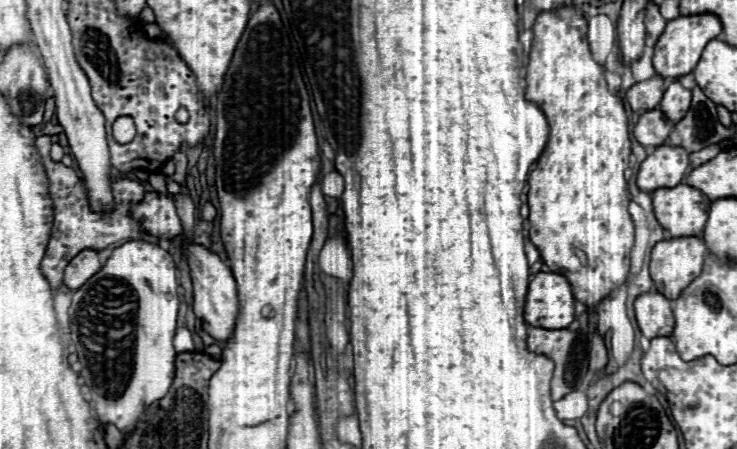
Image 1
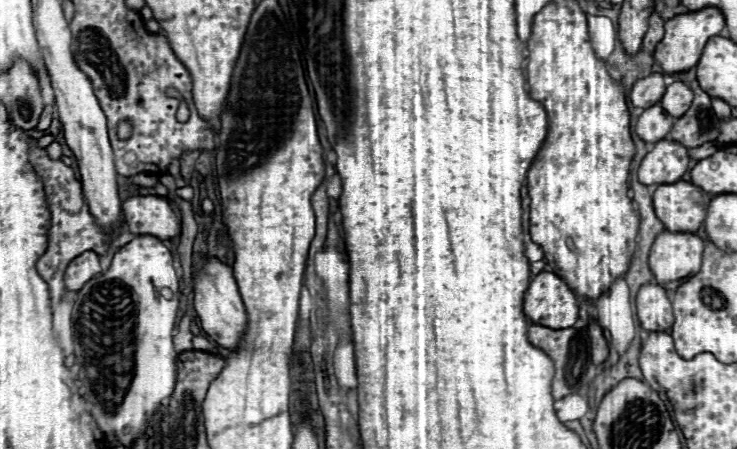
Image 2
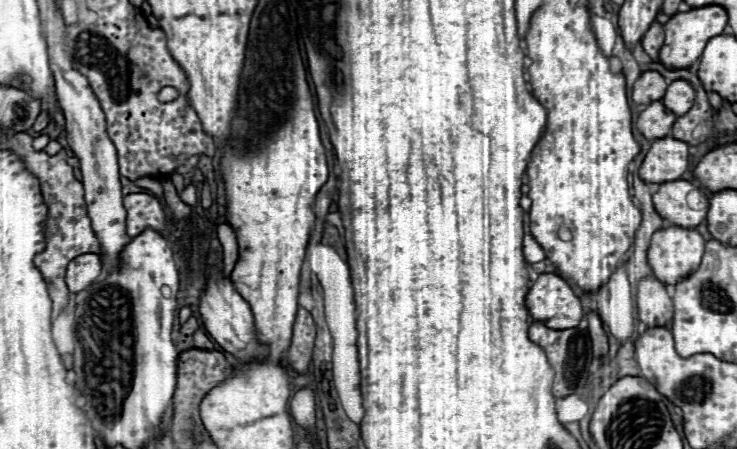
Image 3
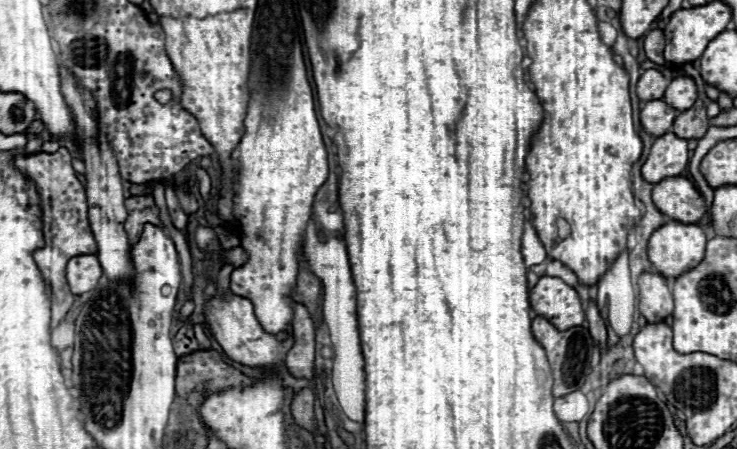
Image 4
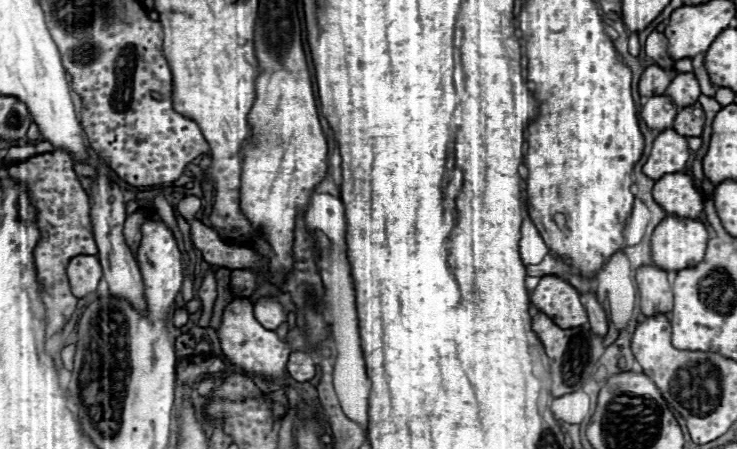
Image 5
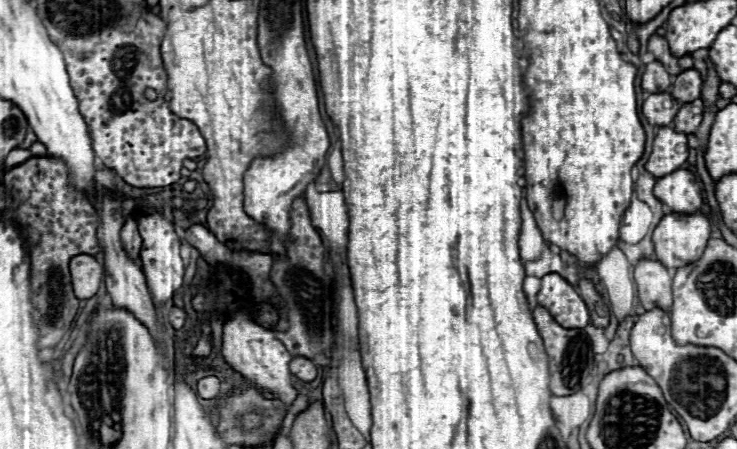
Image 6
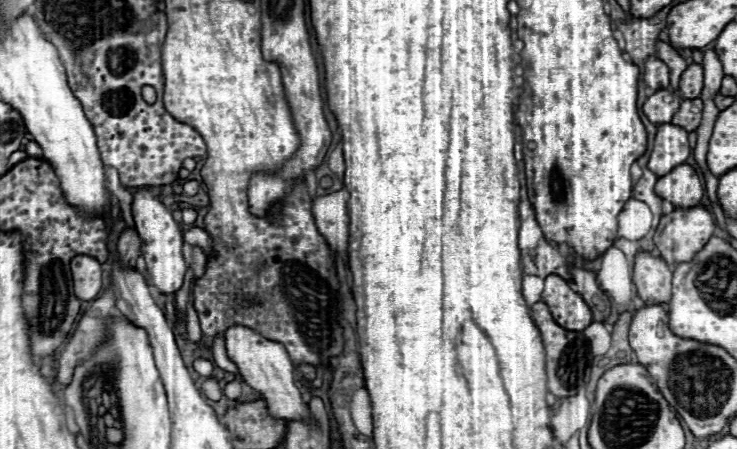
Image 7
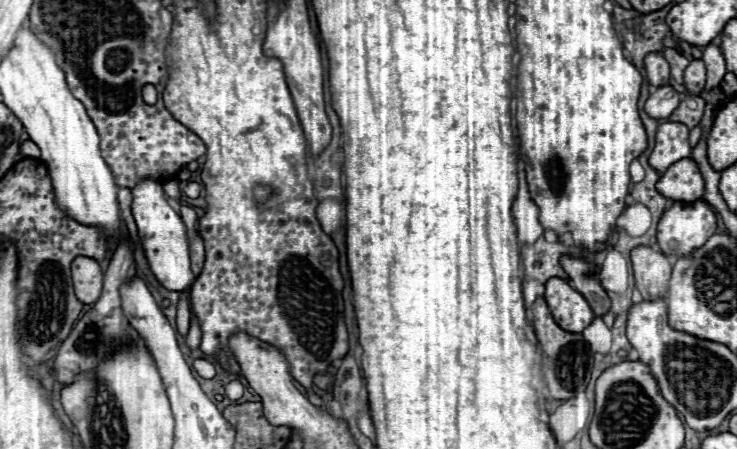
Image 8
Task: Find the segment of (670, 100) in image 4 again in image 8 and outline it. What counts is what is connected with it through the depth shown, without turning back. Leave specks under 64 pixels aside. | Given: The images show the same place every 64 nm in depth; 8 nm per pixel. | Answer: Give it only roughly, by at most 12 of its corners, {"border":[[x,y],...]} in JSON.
{"border":[[692,60],[684,72],[688,94],[700,94],[706,84],[702,60]]}

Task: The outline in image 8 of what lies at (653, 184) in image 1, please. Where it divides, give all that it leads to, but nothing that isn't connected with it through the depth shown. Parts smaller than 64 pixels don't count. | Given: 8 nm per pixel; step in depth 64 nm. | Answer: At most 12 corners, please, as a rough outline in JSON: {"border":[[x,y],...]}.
{"border":[[664,122],[656,132],[650,166],[666,172],[688,158],[688,128]]}

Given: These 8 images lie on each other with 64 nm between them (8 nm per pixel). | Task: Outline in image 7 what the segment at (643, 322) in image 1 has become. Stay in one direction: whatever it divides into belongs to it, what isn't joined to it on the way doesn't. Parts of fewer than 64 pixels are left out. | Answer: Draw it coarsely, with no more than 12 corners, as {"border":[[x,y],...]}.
{"border":[[654,252],[634,258],[644,304],[666,304],[672,270]]}

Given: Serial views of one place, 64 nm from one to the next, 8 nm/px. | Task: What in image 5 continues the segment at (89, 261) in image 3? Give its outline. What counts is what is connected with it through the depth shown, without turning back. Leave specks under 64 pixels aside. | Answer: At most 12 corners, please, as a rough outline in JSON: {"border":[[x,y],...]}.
{"border":[[74,256],[70,288],[84,298],[98,288],[102,268],[96,256]]}

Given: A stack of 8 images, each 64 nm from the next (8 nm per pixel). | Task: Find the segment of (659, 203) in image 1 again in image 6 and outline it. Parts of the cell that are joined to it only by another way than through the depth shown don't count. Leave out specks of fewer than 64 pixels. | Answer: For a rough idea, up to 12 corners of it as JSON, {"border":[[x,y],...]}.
{"border":[[690,170],[658,178],[654,196],[674,212],[702,206],[702,188]]}

